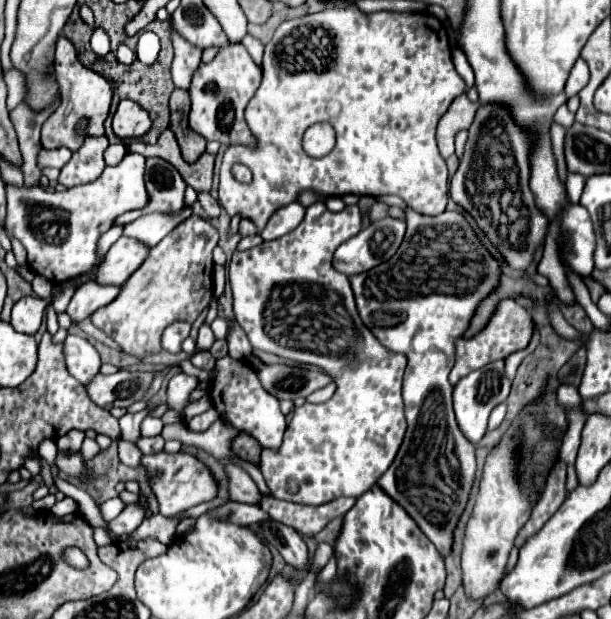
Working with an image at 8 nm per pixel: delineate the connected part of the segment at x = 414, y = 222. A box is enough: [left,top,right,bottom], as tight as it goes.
[350,208,502,556]

